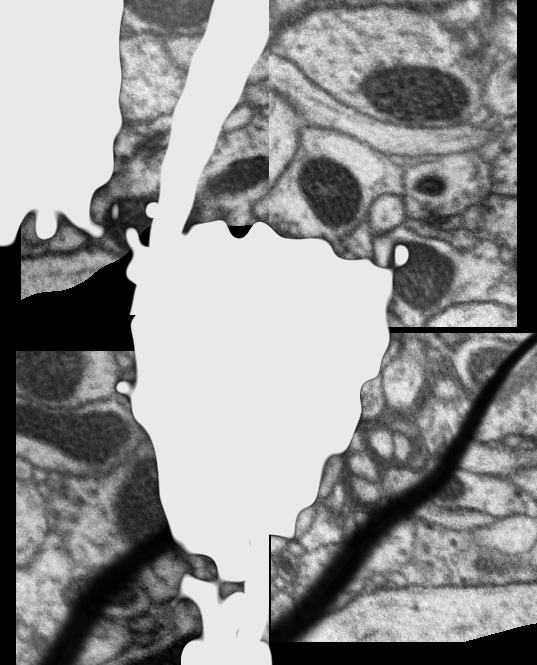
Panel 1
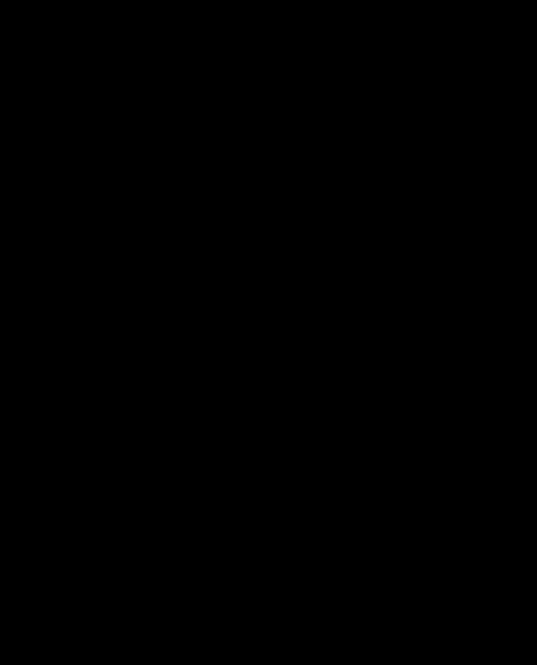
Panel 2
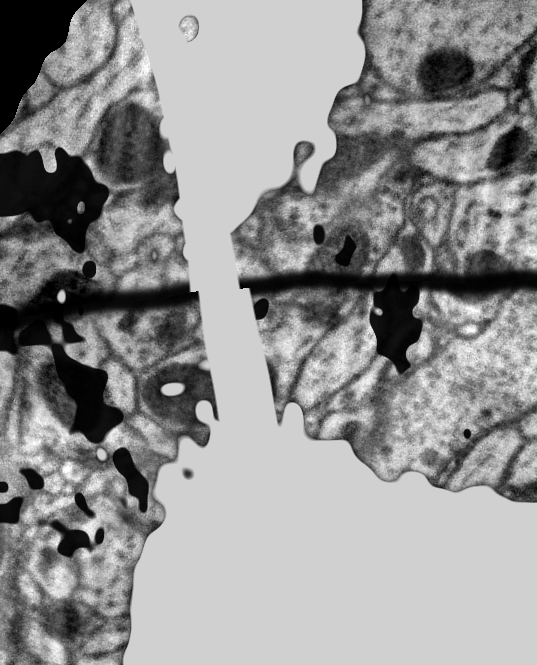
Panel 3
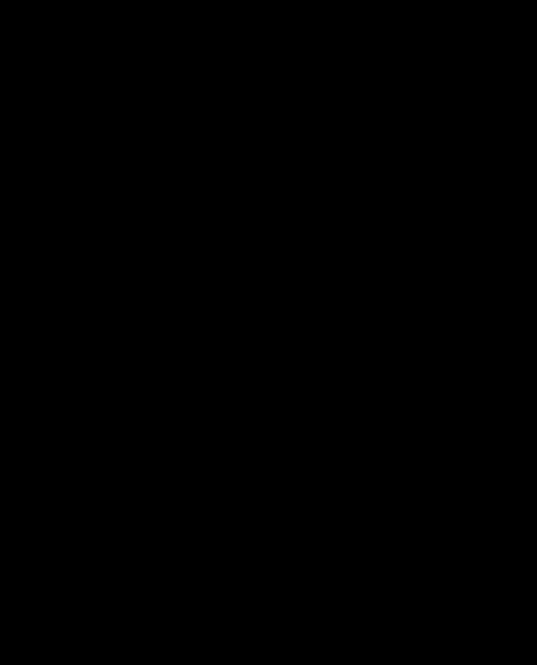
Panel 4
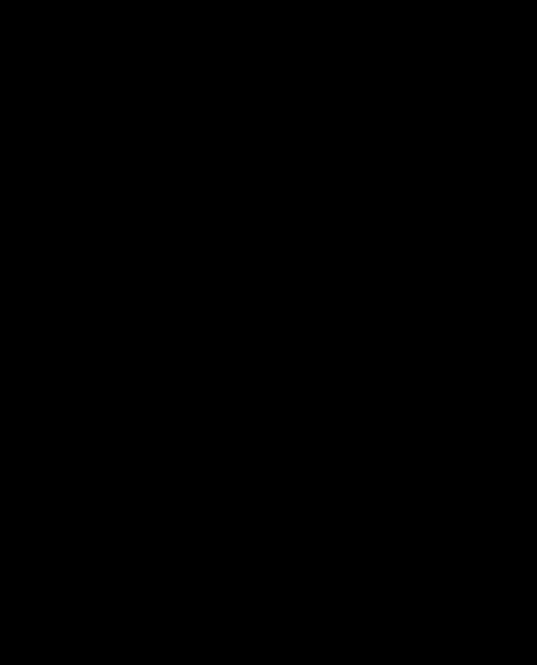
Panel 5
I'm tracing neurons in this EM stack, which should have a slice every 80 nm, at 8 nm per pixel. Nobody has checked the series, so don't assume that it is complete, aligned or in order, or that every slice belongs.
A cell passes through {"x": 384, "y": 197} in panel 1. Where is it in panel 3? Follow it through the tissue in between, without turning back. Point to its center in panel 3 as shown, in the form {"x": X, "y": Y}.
{"x": 120, "y": 385}

